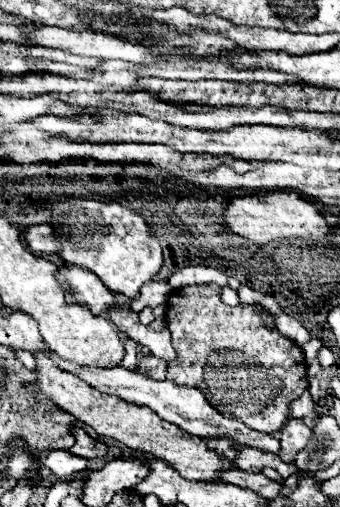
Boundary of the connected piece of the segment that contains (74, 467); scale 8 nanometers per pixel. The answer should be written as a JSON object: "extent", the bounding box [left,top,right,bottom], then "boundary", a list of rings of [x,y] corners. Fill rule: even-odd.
{"extent":[37,450,91,480],"boundary":[[[53,450],[53,452],[39,452],[37,456],[41,460],[41,466],[51,470],[55,476],[59,476],[61,480],[63,478],[69,478],[73,476],[75,472],[83,472],[89,468],[91,460],[85,460],[85,458],[77,458],[73,456],[69,450]]]}

